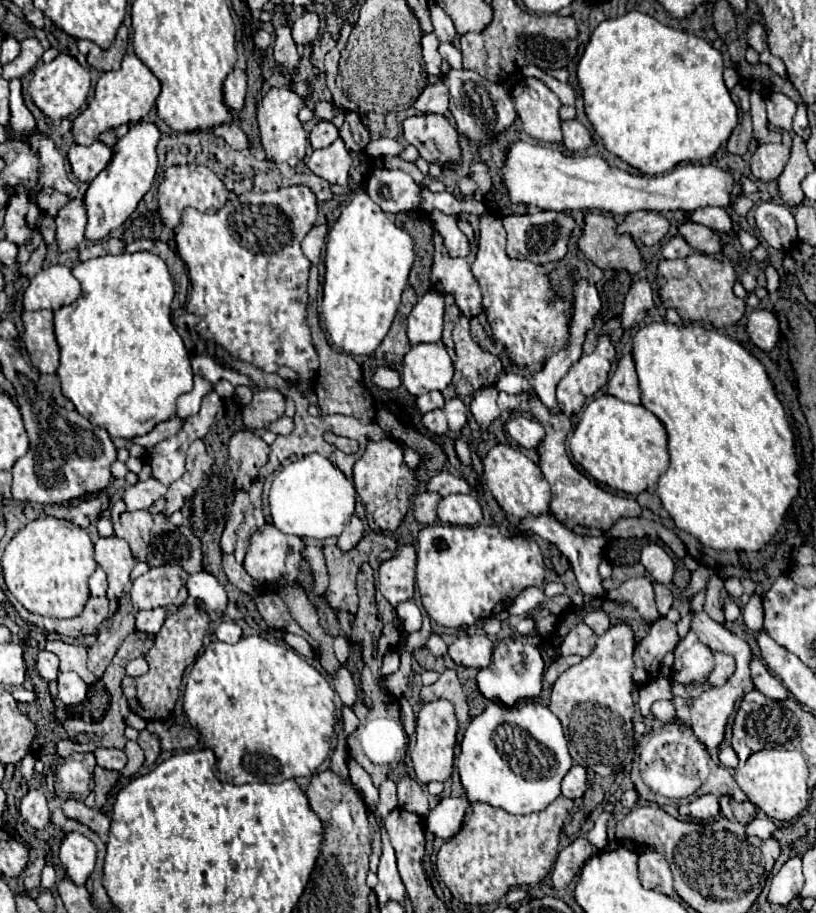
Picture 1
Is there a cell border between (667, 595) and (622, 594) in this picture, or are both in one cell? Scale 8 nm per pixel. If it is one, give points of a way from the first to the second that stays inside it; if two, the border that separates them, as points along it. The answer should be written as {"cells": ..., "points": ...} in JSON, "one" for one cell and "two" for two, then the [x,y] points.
{"cells":"two","points":[[654,582],[653,586],[655,589],[655,602],[660,617]]}

